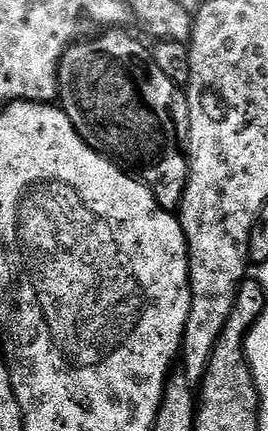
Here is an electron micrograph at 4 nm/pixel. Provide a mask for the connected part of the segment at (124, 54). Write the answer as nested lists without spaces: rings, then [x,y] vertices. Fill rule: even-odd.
[[[120,28],[115,29],[106,29],[84,41],[78,41],[76,45],[70,47],[69,50],[61,57],[61,62],[59,63],[59,67],[57,68],[57,96],[59,98],[59,107],[64,111],[67,115],[67,119],[71,119],[71,123],[75,127],[75,131],[79,131],[79,135],[83,140],[87,142],[88,145],[93,148],[97,153],[103,154],[108,161],[113,161],[117,166],[121,169],[124,169],[126,173],[129,173],[132,177],[137,178],[137,180],[142,181],[146,187],[153,192],[155,195],[155,199],[163,208],[167,210],[168,213],[176,214],[178,210],[181,208],[181,200],[183,199],[183,195],[185,194],[185,184],[189,181],[189,158],[187,156],[187,142],[189,140],[189,104],[187,103],[187,99],[185,98],[185,94],[183,92],[182,86],[176,85],[175,83],[171,83],[171,79],[167,79],[167,75],[163,75],[163,71],[159,71],[159,67],[155,67],[155,63],[153,62],[153,54],[147,48],[145,49],[145,45],[141,41],[136,41],[135,38],[132,37],[131,34],[125,33],[129,31],[122,31]]]

